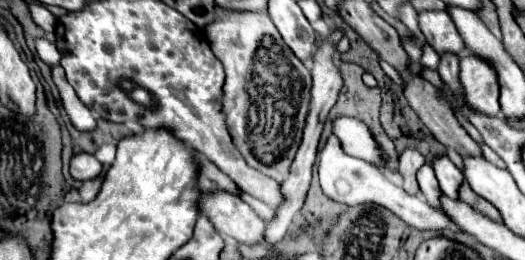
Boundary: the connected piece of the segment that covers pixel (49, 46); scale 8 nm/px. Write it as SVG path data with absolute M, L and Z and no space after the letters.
M36 38L36 52L42 62L48 66L58 66L60 64L60 52L56 48L56 42L50 42L46 38Z

